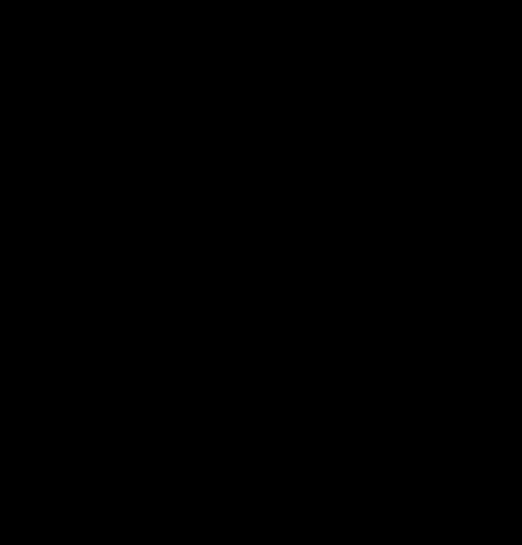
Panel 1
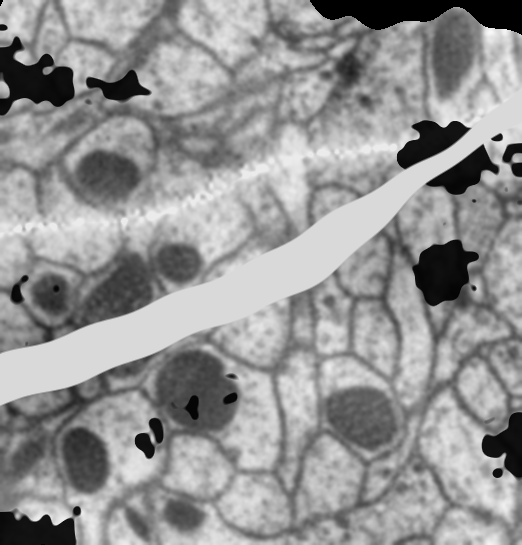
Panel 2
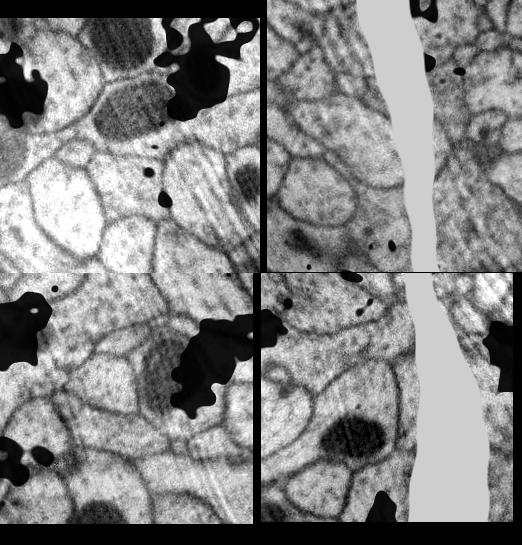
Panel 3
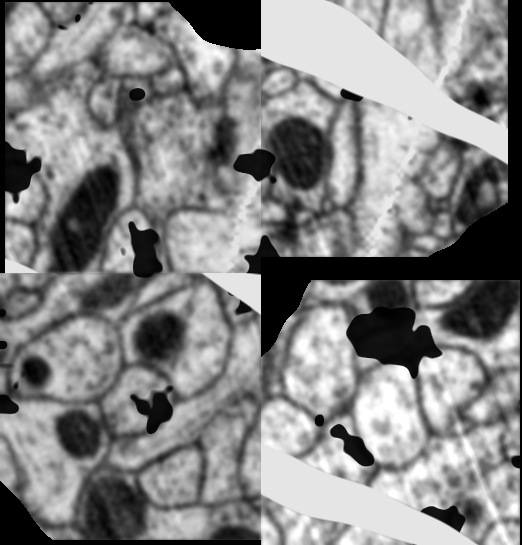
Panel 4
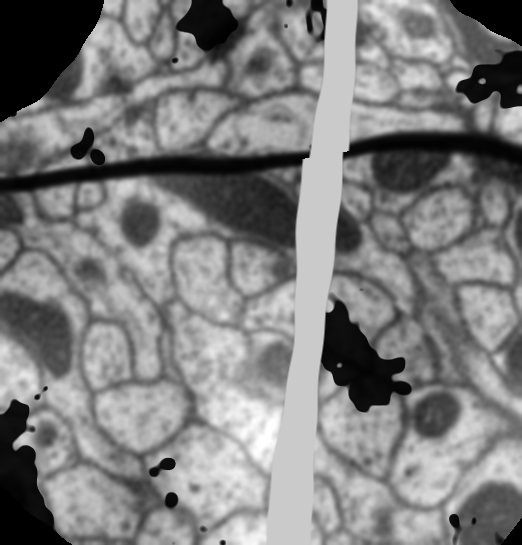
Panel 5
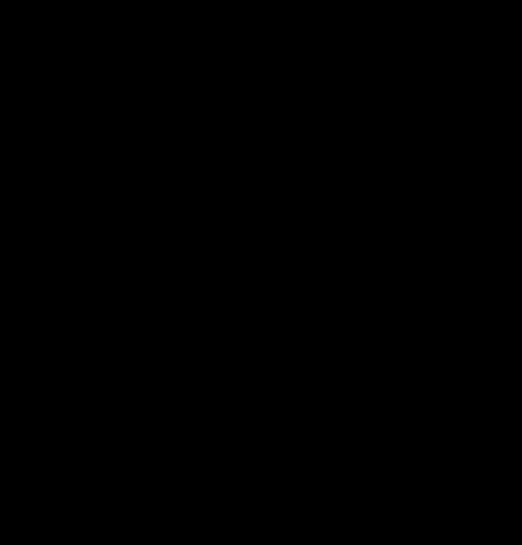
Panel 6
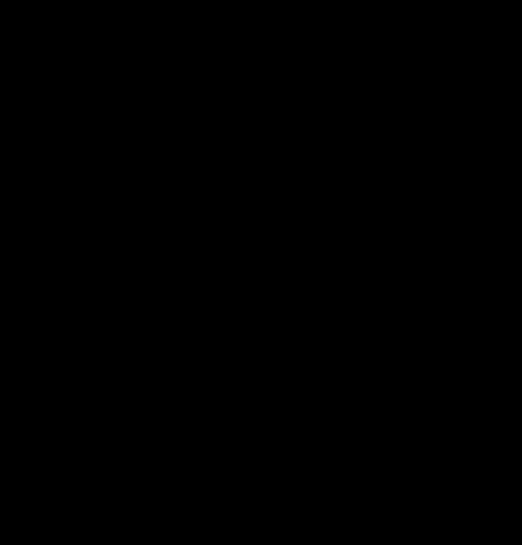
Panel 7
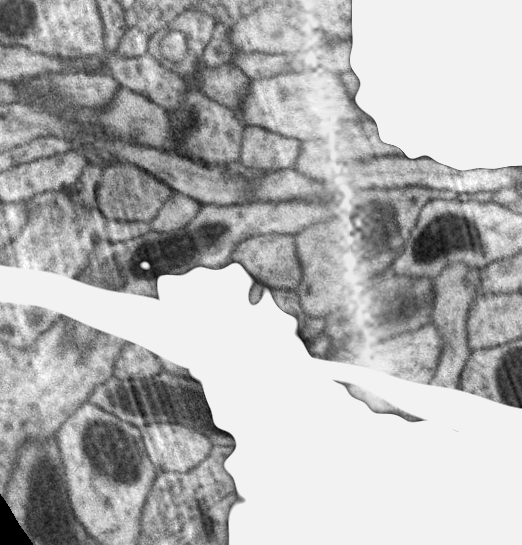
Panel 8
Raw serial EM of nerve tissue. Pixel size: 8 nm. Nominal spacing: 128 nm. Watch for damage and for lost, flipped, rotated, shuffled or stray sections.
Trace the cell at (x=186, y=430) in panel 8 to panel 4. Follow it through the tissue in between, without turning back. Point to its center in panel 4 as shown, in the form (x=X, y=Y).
(x=73, y=359)

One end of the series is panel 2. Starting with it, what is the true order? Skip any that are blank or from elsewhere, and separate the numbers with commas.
2, 3, 4, 5, 8

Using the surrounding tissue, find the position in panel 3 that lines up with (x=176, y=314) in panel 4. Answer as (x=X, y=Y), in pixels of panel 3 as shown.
(x=145, y=41)

